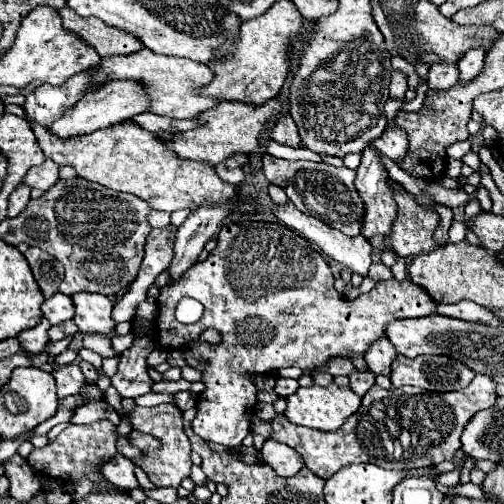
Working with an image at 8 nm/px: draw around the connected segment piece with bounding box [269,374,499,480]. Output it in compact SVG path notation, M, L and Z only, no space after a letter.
M477 374L471 384L459 392L427 392L415 386L383 390L377 384L363 396L361 408L347 418L335 432L321 432L291 424L285 414L275 414L269 422L275 442L291 446L301 454L305 466L323 480L329 480L337 470L353 462L371 462L389 470L411 470L443 460L451 460L461 448L461 434L467 420L485 408L491 408L499 394L489 376Z

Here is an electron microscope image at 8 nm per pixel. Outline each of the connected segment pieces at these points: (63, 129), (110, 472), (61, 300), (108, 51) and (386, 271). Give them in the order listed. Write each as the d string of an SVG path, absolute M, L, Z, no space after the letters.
M111 80L105 84L105 88L99 88L97 92L81 98L73 108L69 108L55 124L51 124L51 130L61 138L89 134L93 130L113 126L117 122L123 122L127 118L133 118L137 114L149 112L151 100L147 100L147 88L135 84L133 80Z
M118 454L103 467L103 476L116 487L124 490L133 490L140 487L135 474L136 465L128 458Z
M57 292L57 294L53 294L51 298L47 298L47 300L43 302L41 312L43 312L43 316L45 316L51 324L61 324L61 322L73 318L75 308L73 308L69 296Z
M67 6L61 8L59 14L63 18L63 26L91 44L99 56L129 56L131 52L143 50L143 44L139 44L131 34L111 28L99 18L79 18Z
M383 262L373 264L373 266L369 268L369 276L371 276L375 282L379 282L379 280L391 280L391 278L393 278L391 268L387 268Z

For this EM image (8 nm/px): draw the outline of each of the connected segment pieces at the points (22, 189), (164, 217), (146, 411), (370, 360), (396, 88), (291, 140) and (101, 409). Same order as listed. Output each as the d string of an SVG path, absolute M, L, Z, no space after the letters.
M19 186L19 188L15 188L15 192L11 192L11 196L9 196L9 210L7 210L9 218L15 218L27 206L29 192L31 192L29 186Z
M153 210L148 220L152 228L164 228L170 224L170 213Z
M160 404L153 407L136 406L129 415L133 428L141 430L146 434L151 434L161 441L161 450L153 452L153 454L143 454L139 460L135 460L151 478L151 482L161 488L161 486L175 486L179 488L179 482L189 476L189 468L191 468L191 442L185 434L183 428L183 418L181 412L173 404Z
M381 336L379 340L375 340L367 352L365 352L365 362L369 366L369 370L373 370L375 374L385 374L389 376L391 372L391 362L395 358L395 346L385 338Z
M393 72L391 88L389 88L389 98L405 100L405 92L407 92L407 76L403 72Z
M289 114L285 116L279 116L275 126L271 128L269 132L271 138L275 138L275 142L283 144L283 146L291 146L291 148L301 148L301 142L299 142L299 132L297 132L297 126L295 122L291 120Z
M105 401L91 402L78 407L70 420L71 424L90 424L96 420L107 419L115 426L120 423L120 416Z

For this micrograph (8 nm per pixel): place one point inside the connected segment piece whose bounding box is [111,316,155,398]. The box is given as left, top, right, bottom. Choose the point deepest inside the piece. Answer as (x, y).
(131, 379)

